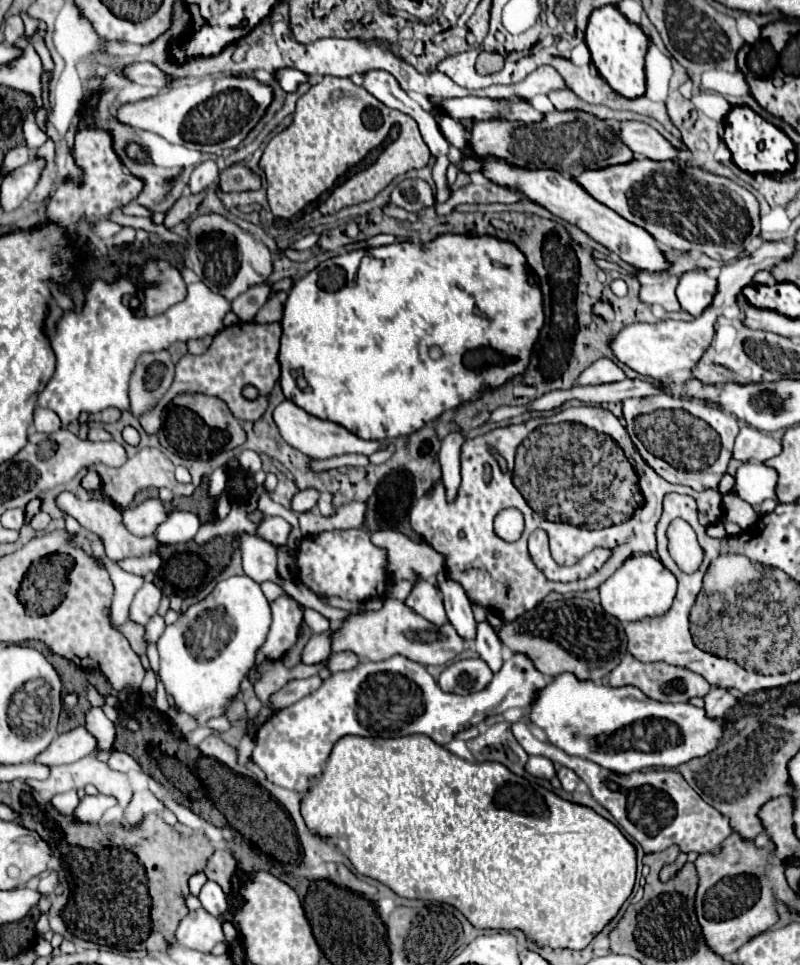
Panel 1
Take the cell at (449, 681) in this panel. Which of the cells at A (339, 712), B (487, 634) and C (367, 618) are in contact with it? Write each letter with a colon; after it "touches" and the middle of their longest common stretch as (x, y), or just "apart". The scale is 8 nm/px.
A: touches (462, 694)
B: touches (485, 663)
C: touches (448, 663)

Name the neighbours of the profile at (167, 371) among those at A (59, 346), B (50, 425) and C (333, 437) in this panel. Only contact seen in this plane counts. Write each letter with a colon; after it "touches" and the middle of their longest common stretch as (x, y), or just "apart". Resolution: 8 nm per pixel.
A: touches (135, 367)
B: apart
C: apart

